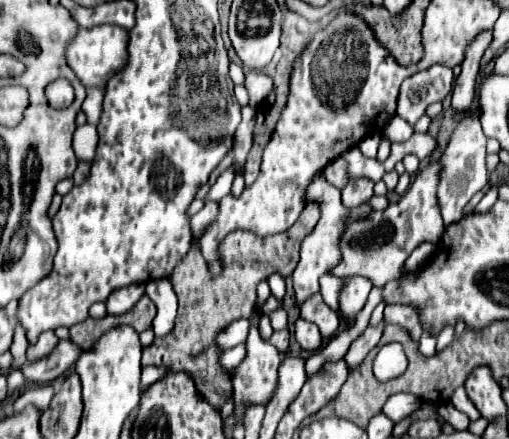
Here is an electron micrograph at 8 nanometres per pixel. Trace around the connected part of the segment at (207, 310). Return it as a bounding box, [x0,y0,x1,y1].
[143,204,319,408]

